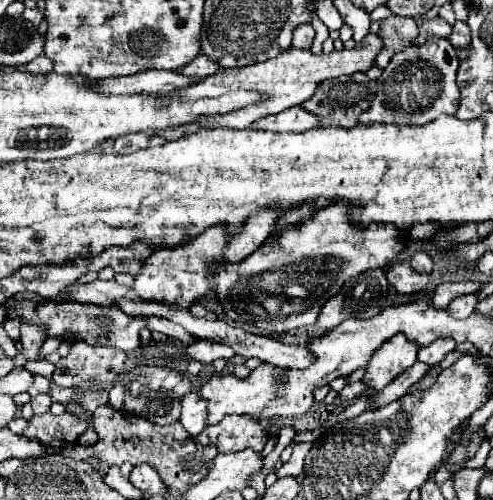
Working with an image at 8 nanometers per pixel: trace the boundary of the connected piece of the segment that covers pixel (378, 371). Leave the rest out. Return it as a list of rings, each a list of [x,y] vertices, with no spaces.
[[[392,336],[392,340],[384,342],[372,356],[366,366],[364,382],[374,390],[382,390],[388,382],[392,382],[398,374],[410,368],[416,362],[418,346],[412,344],[406,336]]]

